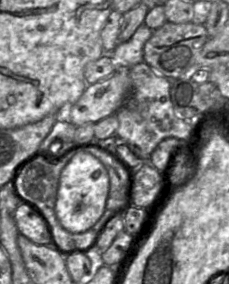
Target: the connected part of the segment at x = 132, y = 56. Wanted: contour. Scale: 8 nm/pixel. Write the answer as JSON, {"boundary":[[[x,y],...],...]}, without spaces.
{"boundary":[[[145,23],[138,27],[132,37],[119,43],[110,53],[117,68],[130,68],[144,61],[144,45],[150,39],[153,30]]]}

